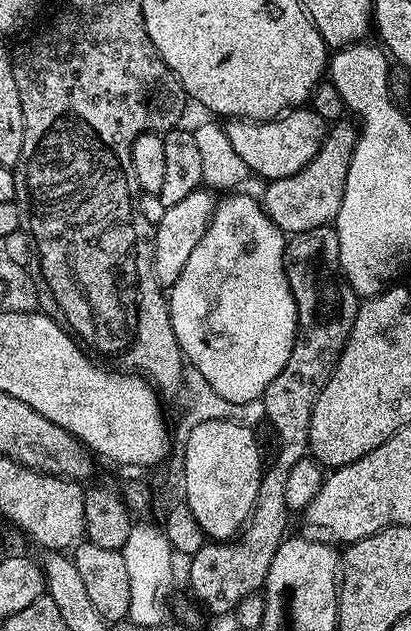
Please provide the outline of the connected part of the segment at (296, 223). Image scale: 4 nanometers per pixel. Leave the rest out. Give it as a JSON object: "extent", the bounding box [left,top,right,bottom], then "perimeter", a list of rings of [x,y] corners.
{"extent":[261,120,359,236],"perimeter":[[[340,120],[328,129],[317,156],[293,176],[277,178],[266,183],[267,191],[261,194],[263,211],[277,224],[284,235],[294,236],[309,232],[313,228],[330,226],[334,223],[345,196],[345,180],[349,176],[349,164],[353,160],[359,131],[354,121]]]}

